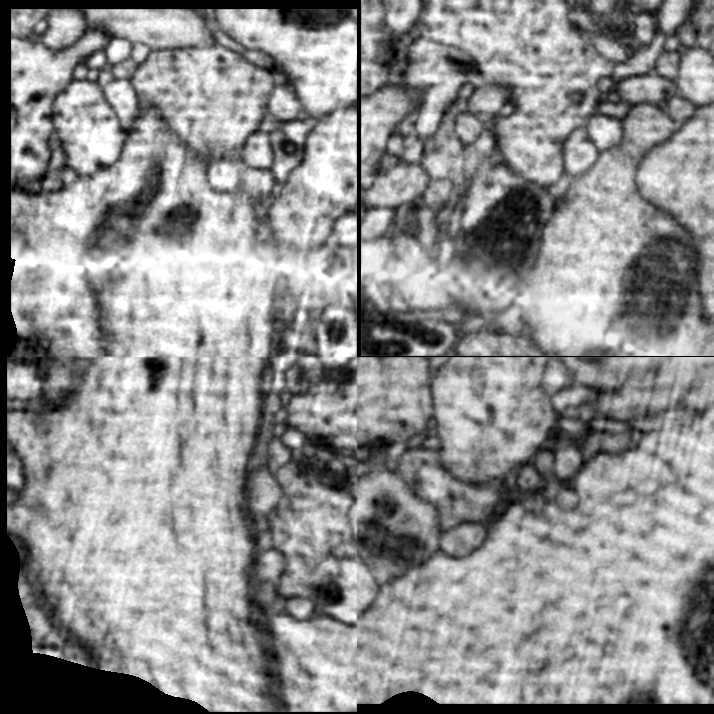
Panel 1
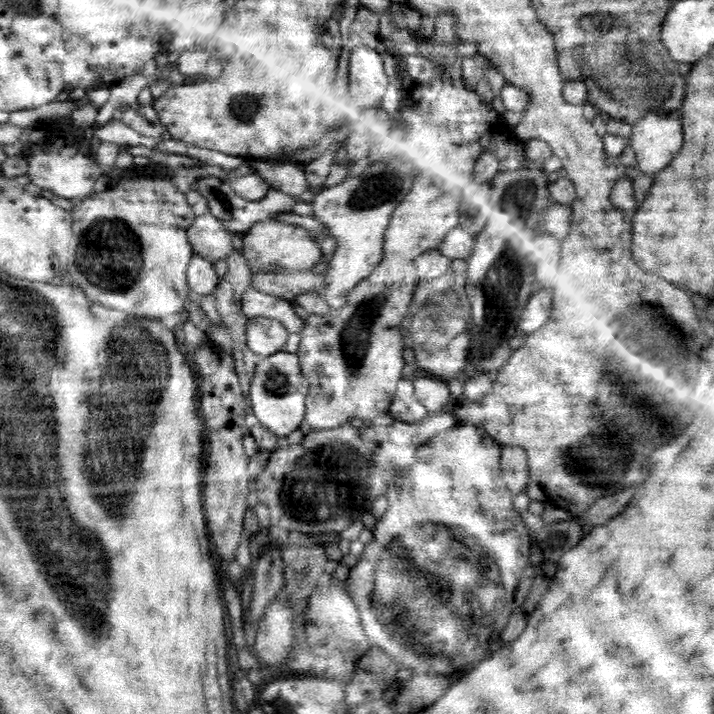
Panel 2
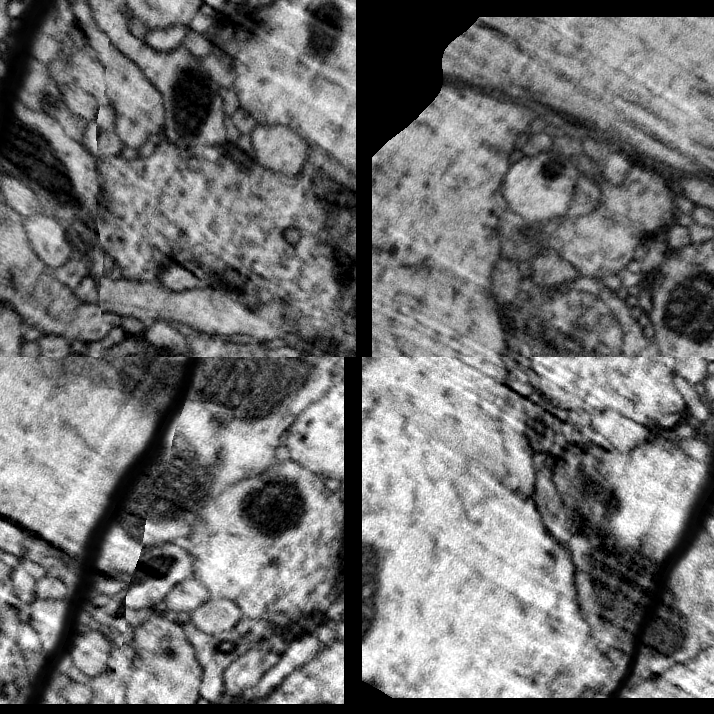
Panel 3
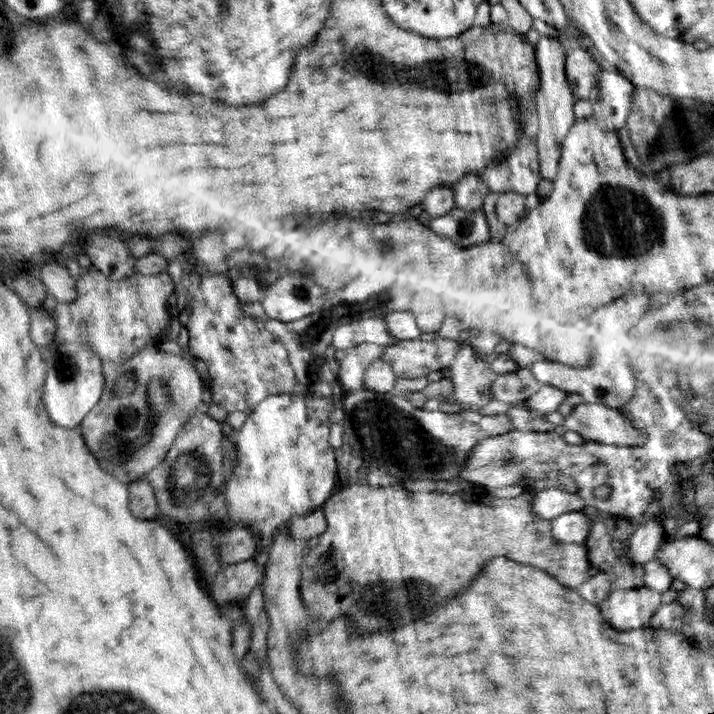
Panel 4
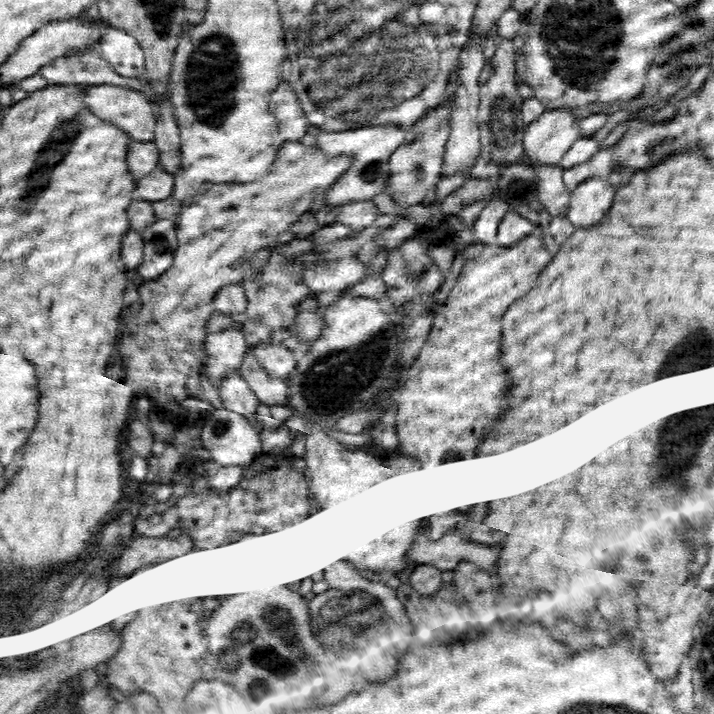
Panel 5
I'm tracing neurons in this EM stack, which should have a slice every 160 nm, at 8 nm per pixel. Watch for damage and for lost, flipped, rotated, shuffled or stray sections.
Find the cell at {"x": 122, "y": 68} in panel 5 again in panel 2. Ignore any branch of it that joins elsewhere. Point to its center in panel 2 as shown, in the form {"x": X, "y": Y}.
{"x": 25, "y": 37}

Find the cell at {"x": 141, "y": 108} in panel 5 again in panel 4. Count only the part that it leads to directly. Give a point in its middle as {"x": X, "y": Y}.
{"x": 554, "y": 105}

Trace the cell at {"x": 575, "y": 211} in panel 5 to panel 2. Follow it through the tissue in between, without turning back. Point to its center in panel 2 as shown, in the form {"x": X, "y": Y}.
{"x": 656, "y": 141}

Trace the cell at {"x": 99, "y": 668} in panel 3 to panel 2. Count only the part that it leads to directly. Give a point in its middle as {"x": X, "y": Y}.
{"x": 266, "y": 336}

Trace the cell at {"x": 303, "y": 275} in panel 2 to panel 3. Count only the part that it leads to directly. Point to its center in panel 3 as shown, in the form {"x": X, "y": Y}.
{"x": 109, "y": 689}

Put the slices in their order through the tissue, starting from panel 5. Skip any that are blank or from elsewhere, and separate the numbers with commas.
5, 4, 1, 3, 2

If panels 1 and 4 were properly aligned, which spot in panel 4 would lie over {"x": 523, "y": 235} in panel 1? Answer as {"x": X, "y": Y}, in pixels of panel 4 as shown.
{"x": 426, "y": 473}

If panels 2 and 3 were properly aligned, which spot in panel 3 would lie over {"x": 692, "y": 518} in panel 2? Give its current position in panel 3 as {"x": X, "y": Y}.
{"x": 496, "y": 545}

